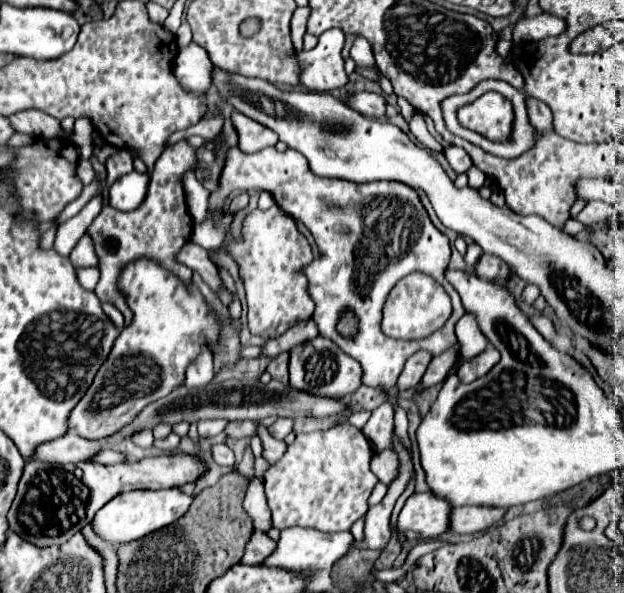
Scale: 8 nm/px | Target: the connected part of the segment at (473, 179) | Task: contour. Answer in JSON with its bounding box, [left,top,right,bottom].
[466,166,486,190]

